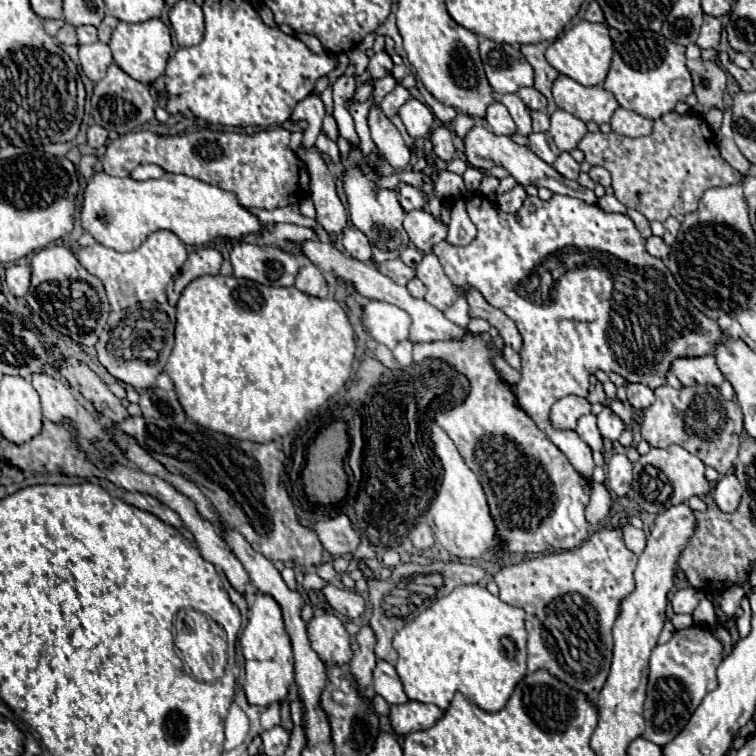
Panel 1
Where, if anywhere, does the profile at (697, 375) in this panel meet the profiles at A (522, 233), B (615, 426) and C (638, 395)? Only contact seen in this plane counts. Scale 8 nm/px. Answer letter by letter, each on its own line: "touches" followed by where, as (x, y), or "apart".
A: touches (689, 357)
B: apart
C: apart

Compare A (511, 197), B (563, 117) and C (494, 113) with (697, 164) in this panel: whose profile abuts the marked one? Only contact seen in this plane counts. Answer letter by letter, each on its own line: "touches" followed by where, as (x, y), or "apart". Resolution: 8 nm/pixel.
A: apart
B: touches (581, 138)
C: apart

